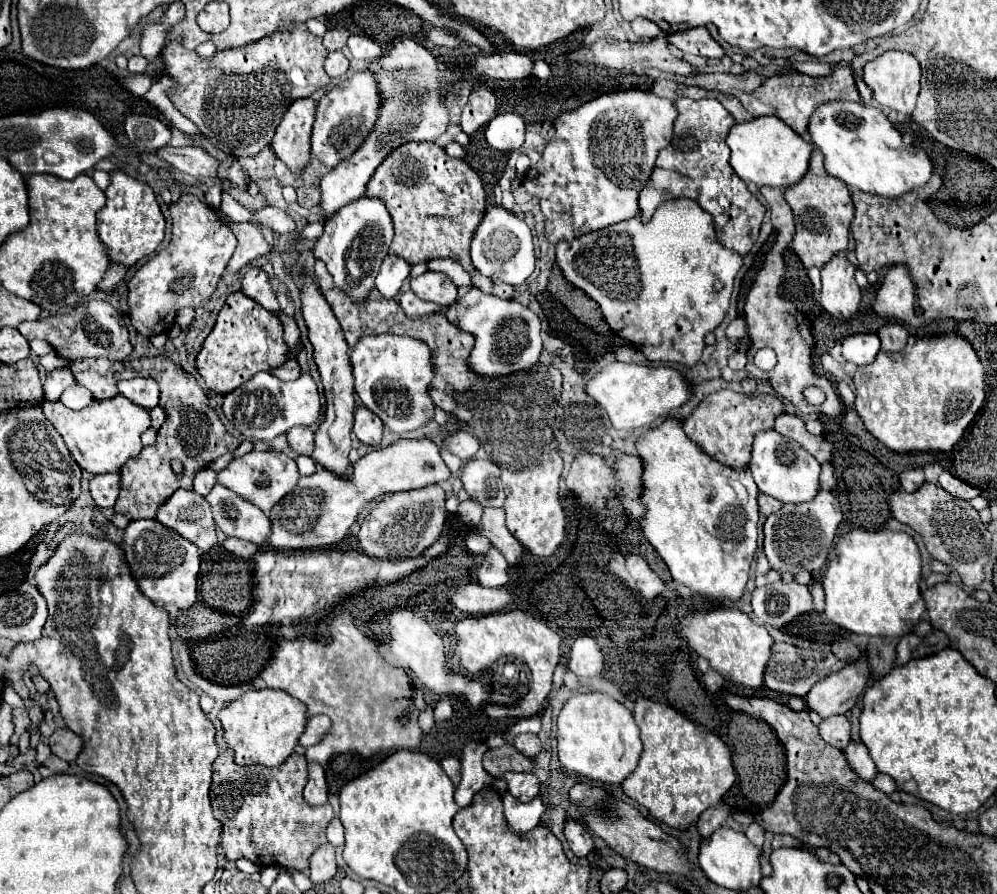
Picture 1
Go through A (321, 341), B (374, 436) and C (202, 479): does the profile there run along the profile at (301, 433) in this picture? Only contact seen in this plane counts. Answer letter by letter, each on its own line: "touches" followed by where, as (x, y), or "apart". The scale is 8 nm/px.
A: touches (313, 444)
B: apart
C: apart

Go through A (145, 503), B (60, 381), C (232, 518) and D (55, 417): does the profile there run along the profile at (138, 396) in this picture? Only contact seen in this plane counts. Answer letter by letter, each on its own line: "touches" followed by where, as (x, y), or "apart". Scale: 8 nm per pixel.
A: touches (142, 377)
B: apart
C: apart
D: touches (134, 403)

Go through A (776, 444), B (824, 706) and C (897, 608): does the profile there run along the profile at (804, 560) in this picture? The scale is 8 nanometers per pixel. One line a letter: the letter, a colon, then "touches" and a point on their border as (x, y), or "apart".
A: touches (803, 501)
B: apart
C: touches (828, 558)

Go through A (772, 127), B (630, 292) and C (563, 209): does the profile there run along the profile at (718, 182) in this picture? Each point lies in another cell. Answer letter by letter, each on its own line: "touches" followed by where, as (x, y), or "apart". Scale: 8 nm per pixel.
A: touches (729, 156)
B: touches (704, 211)
C: touches (656, 158)

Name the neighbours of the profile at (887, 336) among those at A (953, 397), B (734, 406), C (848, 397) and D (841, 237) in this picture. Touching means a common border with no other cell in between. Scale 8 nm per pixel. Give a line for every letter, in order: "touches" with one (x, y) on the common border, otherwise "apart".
A: touches (898, 350)
B: apart
C: apart
D: apart

